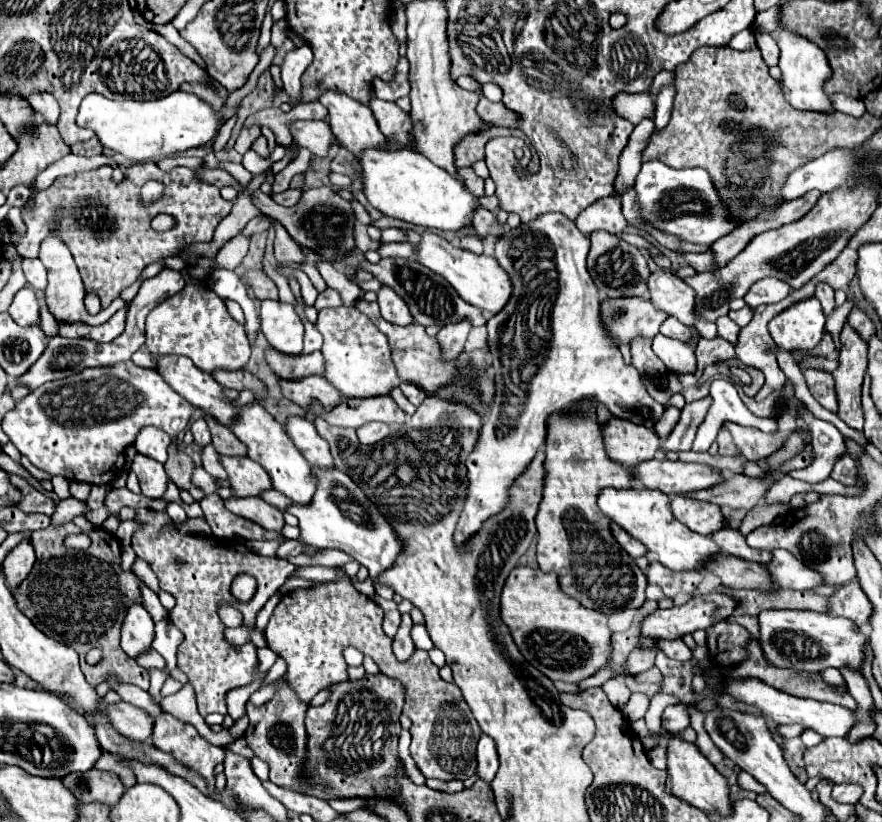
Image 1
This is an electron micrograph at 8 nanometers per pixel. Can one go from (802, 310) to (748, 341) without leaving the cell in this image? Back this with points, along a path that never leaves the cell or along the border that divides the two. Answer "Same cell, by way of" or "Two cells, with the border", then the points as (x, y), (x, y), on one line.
Two cells, with the border (779, 349), (769, 333), (769, 321), (777, 313), (784, 311), (789, 305), (802, 300), (804, 296)

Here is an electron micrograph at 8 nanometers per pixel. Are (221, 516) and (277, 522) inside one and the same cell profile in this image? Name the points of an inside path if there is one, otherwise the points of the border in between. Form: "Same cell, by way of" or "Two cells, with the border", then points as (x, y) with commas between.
Two cells, with the border (225, 500), (225, 507), (230, 509), (235, 515), (245, 517), (245, 519), (253, 521), (253, 523), (269, 531)

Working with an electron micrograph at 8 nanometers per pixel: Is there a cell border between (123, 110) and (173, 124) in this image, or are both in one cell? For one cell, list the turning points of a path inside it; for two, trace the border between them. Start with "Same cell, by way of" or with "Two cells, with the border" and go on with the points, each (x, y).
Same cell, by way of (147, 127)

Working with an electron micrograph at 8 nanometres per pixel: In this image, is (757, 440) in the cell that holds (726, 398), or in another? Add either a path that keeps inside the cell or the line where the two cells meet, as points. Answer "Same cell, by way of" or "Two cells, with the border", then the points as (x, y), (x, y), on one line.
Two cells, with the border (722, 428), (722, 424), (725, 421), (732, 421), (740, 426), (759, 428), (761, 431), (764, 431), (765, 433), (772, 435)

